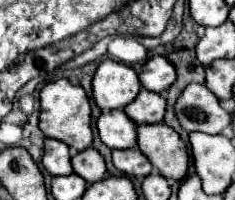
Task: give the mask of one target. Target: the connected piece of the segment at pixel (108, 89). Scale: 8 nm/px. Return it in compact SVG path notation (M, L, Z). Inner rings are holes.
M105 59L99 63L93 77L93 101L101 111L123 109L141 89L133 67Z

